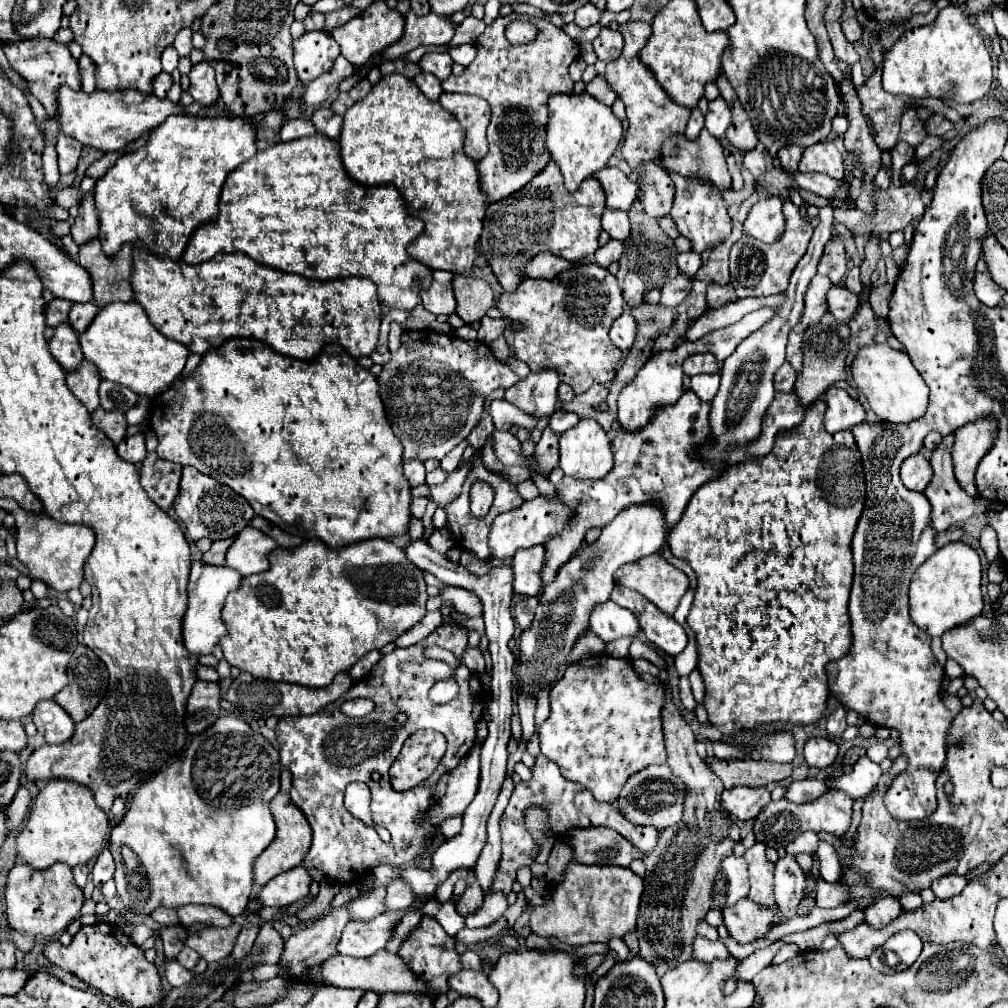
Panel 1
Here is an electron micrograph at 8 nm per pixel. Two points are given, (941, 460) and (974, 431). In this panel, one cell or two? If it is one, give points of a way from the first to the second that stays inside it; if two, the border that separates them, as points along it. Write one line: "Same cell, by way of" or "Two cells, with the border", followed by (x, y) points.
Two cells, with the border (954, 433), (956, 441), (953, 444), (952, 459), (957, 482), (967, 494), (977, 497)

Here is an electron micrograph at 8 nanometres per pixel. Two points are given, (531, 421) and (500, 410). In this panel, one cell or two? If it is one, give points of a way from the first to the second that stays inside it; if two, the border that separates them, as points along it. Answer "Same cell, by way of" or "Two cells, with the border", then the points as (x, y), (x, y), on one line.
Same cell, by way of (516, 418)

